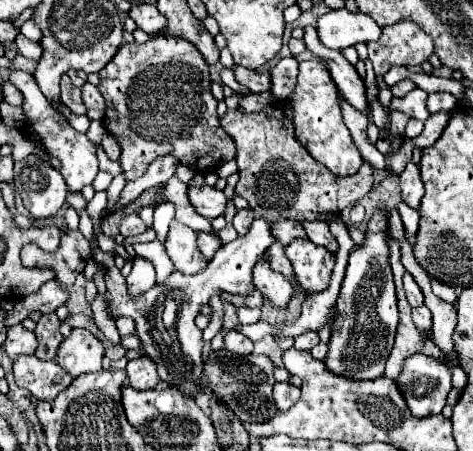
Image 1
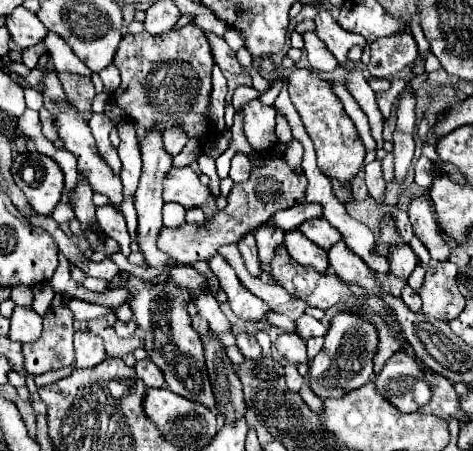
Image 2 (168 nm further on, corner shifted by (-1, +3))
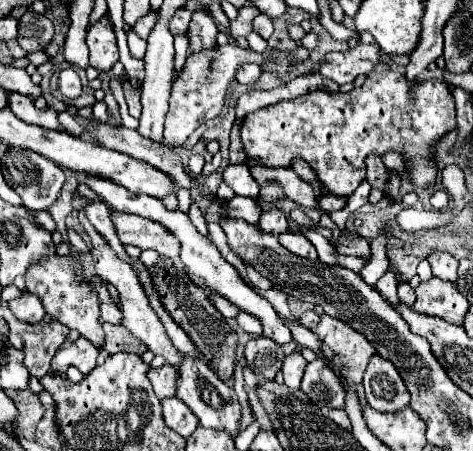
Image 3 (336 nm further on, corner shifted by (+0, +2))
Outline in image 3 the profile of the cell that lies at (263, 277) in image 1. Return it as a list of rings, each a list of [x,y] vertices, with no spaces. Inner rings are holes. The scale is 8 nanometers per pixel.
[[[271,208],[271,210],[263,212],[261,222],[259,222],[259,228],[265,230],[267,234],[275,234],[275,236],[287,232],[289,224],[287,224],[287,216],[285,216],[285,212],[279,210],[279,208]]]

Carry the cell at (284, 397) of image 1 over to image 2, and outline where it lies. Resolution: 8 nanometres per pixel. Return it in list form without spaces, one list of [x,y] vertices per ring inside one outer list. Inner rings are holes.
[[[286,365],[284,367],[284,377],[286,377],[286,387],[290,391],[298,391],[302,385],[302,377],[296,371],[296,365]]]

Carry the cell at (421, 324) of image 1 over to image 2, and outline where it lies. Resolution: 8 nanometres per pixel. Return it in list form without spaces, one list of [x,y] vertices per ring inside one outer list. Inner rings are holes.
[[[404,287],[402,289],[402,301],[412,309],[412,311],[422,311],[422,299],[420,299],[420,295],[412,289],[412,287]]]

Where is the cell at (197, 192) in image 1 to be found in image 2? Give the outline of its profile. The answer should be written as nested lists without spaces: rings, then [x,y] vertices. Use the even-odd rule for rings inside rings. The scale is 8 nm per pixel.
[[[192,167],[168,171],[164,181],[164,195],[162,195],[164,201],[176,201],[186,209],[194,209],[204,205],[208,197],[214,197],[210,187],[198,181],[198,175]]]

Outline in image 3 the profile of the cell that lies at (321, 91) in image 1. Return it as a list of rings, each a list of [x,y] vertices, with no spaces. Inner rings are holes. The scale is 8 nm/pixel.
[[[373,70],[373,72],[369,72],[367,78],[371,78],[371,86],[363,84],[361,88],[353,88],[349,94],[315,90],[315,92],[307,92],[307,94],[303,94],[303,96],[297,96],[297,98],[293,98],[293,100],[281,100],[281,102],[277,102],[277,104],[271,104],[271,106],[247,114],[245,120],[243,120],[243,126],[241,126],[241,140],[243,140],[245,154],[247,154],[249,158],[253,158],[257,164],[265,166],[265,168],[291,168],[291,164],[293,164],[295,158],[303,158],[303,160],[313,168],[313,172],[317,174],[319,182],[321,182],[331,194],[335,194],[335,196],[351,196],[351,194],[357,190],[357,186],[365,180],[365,168],[367,168],[367,166],[365,166],[365,158],[367,158],[369,154],[381,156],[381,154],[393,150],[393,152],[399,152],[399,154],[403,156],[403,160],[407,162],[407,166],[409,166],[409,178],[411,178],[411,182],[413,182],[415,186],[419,186],[419,188],[433,188],[433,184],[437,182],[437,164],[435,164],[435,160],[433,160],[433,146],[435,146],[445,134],[449,134],[451,130],[455,130],[455,126],[457,126],[457,122],[455,122],[455,102],[453,102],[453,94],[451,94],[449,86],[447,86],[445,82],[441,82],[441,80],[435,80],[435,78],[433,78],[433,80],[423,80],[423,82],[409,82],[403,74],[399,74],[399,72],[395,72],[395,70]]]

